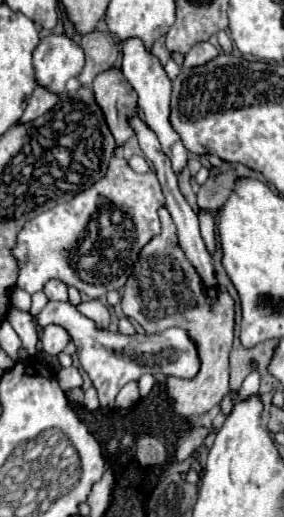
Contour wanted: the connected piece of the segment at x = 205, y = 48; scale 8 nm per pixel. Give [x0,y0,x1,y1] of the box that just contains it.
[183,42,219,68]

